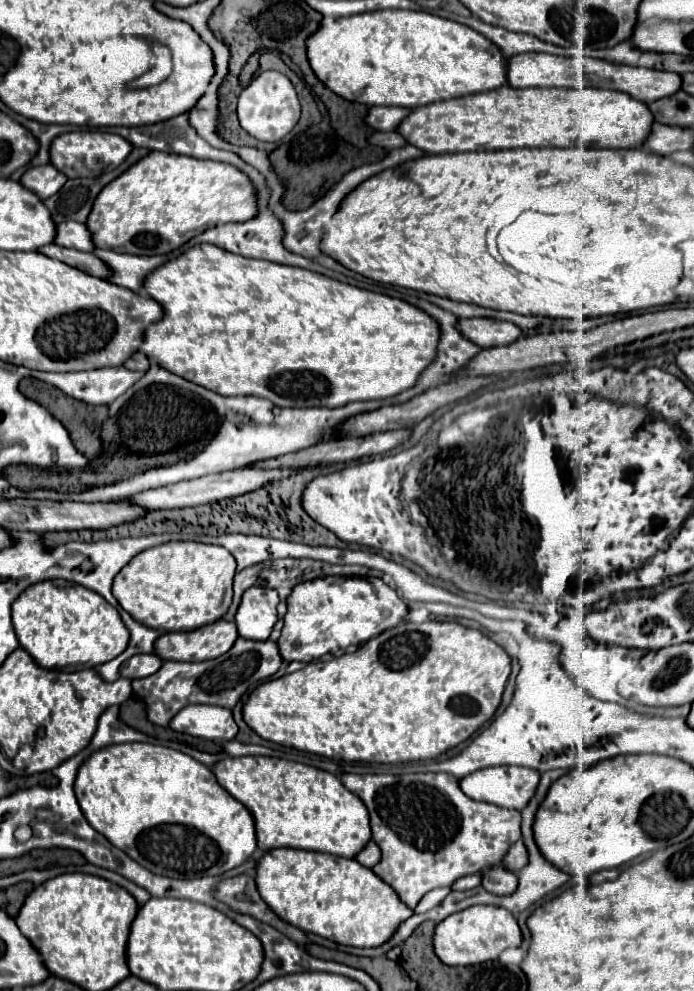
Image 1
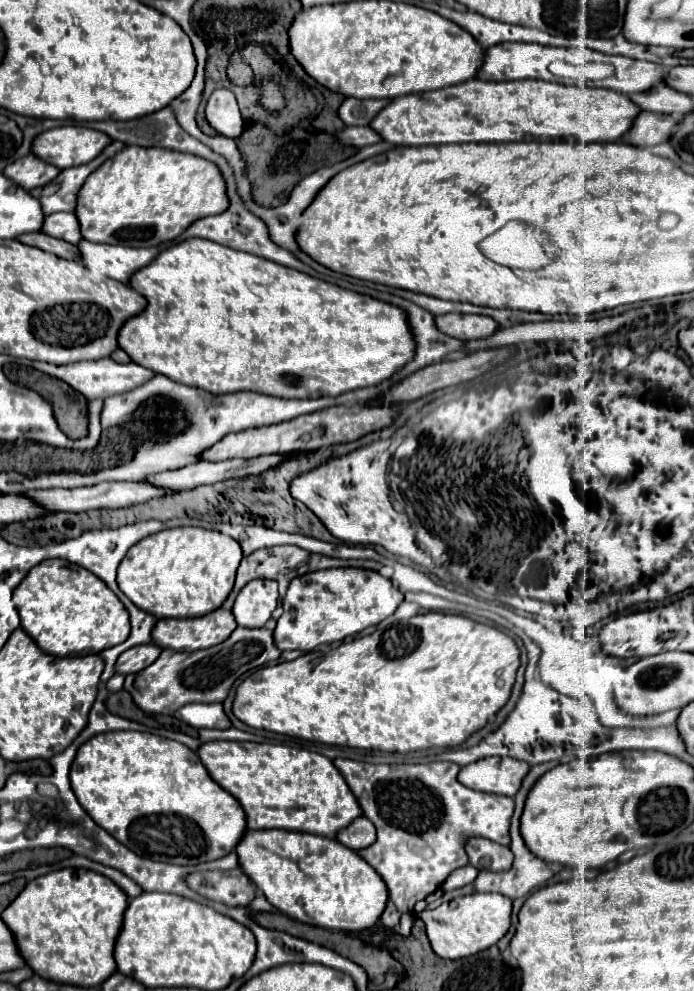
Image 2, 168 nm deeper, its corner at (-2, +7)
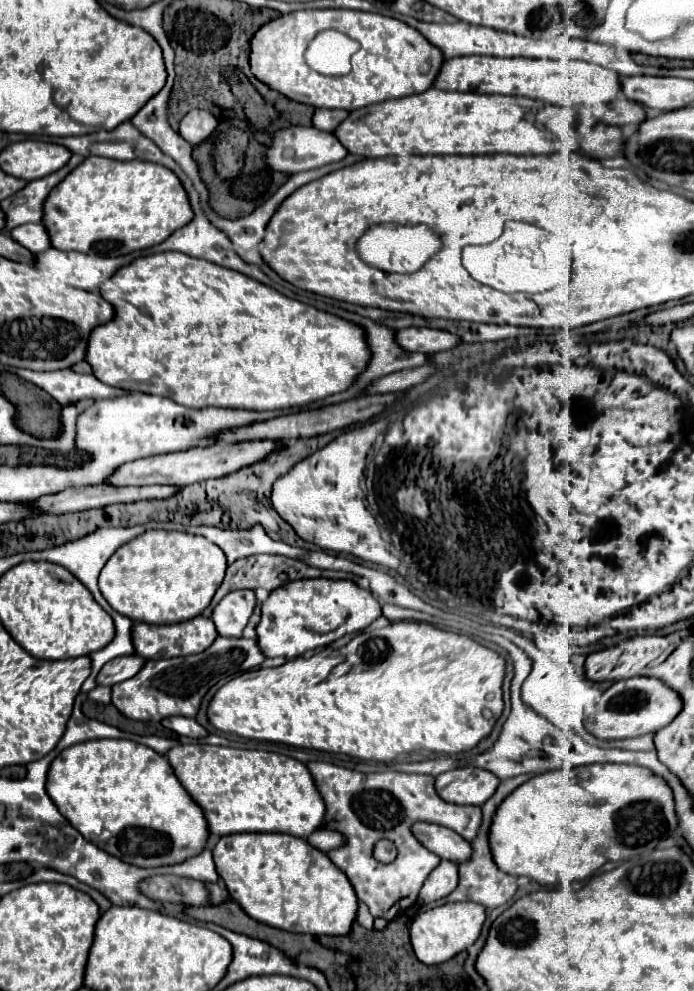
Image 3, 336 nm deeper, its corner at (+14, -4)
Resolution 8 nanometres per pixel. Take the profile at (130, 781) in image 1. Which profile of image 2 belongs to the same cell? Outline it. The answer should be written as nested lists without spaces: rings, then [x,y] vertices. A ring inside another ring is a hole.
[[[104,732],[90,738],[78,748],[70,768],[70,784],[80,806],[98,826],[128,846],[134,854],[156,862],[186,866],[218,860],[230,854],[242,838],[242,832],[246,832],[240,804],[232,794],[208,778],[198,754],[176,740],[150,732]]]

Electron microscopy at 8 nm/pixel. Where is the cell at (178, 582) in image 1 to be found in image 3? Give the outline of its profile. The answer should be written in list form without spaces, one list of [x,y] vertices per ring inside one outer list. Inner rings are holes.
[[[146,531],[122,545],[100,573],[100,591],[114,611],[150,625],[198,617],[212,601],[226,571],[226,557],[206,537],[178,531]]]

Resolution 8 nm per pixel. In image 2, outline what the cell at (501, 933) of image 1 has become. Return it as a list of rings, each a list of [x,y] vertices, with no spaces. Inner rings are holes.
[[[470,894],[464,898],[454,898],[450,902],[440,904],[434,910],[424,910],[420,918],[426,924],[426,932],[432,944],[432,950],[440,958],[456,960],[478,954],[488,946],[496,944],[510,928],[510,914],[512,914],[512,900],[504,898],[502,894]]]

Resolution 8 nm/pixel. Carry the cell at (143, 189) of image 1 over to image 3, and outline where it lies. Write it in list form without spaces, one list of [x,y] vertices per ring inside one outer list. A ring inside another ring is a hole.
[[[86,157],[52,193],[44,203],[44,225],[48,229],[52,247],[62,251],[80,251],[88,255],[118,257],[132,251],[148,249],[166,241],[176,229],[192,221],[194,211],[188,201],[180,179],[168,167],[148,161],[116,161],[106,157]]]

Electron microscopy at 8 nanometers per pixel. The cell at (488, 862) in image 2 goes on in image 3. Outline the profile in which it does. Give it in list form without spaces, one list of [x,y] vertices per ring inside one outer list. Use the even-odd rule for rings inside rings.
[[[416,823],[412,827],[416,839],[428,847],[432,853],[436,853],[442,859],[448,859],[456,865],[468,861],[472,857],[472,845],[464,841],[458,833],[452,829],[440,827],[440,825],[430,825],[430,823]]]

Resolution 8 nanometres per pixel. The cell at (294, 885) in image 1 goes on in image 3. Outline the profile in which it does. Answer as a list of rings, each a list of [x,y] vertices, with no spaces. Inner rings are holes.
[[[244,833],[220,837],[212,849],[218,875],[224,879],[230,895],[240,901],[242,909],[256,921],[290,933],[320,935],[348,935],[358,913],[358,897],[352,883],[328,861],[328,855],[312,847],[306,839],[278,833]]]

